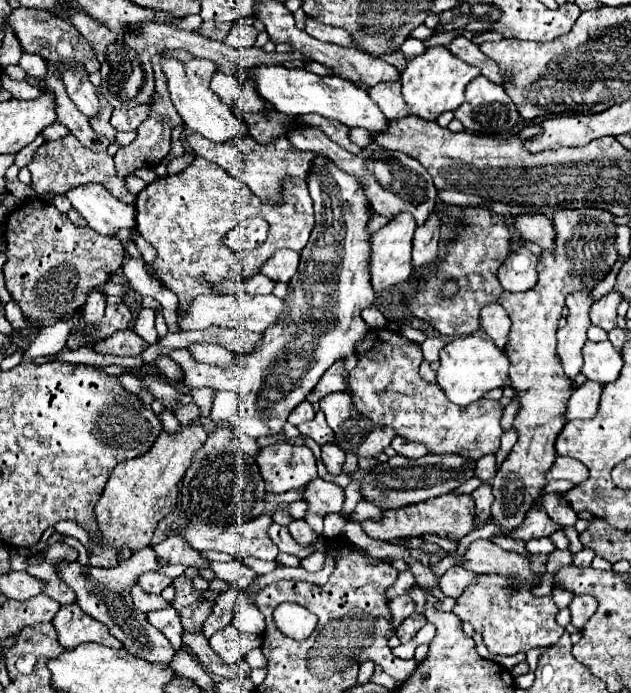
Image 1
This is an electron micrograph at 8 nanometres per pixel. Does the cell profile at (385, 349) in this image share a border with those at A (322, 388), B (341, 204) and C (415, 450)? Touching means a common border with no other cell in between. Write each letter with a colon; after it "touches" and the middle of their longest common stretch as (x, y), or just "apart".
A: touches (346, 381)
B: touches (360, 340)
C: touches (405, 438)

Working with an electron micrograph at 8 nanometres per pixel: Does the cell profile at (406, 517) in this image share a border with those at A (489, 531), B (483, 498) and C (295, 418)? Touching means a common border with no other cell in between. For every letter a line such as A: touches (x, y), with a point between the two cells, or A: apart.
A: touches (467, 534)
B: touches (475, 508)
C: apart

